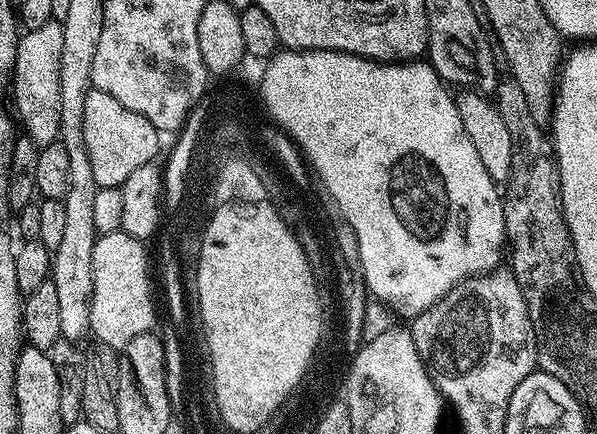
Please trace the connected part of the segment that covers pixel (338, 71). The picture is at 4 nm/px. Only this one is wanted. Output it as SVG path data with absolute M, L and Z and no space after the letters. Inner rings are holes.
M304 48L302 50L279 50L266 61L267 69L261 72L261 96L266 104L270 104L273 118L278 118L281 126L289 130L289 134L297 137L306 152L311 152L314 168L319 168L321 180L335 192L335 197L343 200L346 213L351 216L351 225L358 231L361 264L364 267L366 291L372 297L395 309L400 317L414 318L421 315L429 306L446 294L454 284L477 274L492 269L498 258L499 247L504 247L507 231L503 217L503 198L495 180L489 178L489 170L485 170L481 157L469 142L469 134L465 134L465 126L461 126L461 114L457 114L456 97L450 96L448 85L435 73L430 63L422 59L406 62L384 62L367 60L364 56L354 56L348 52L334 52L320 48Z

